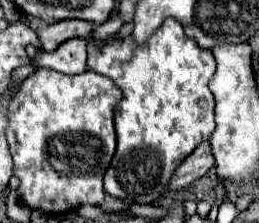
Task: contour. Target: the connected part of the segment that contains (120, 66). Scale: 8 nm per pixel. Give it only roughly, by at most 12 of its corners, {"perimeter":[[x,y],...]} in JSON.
{"perimeter":[[88,41],[122,91],[108,195],[152,203],[214,131],[212,51]]}

